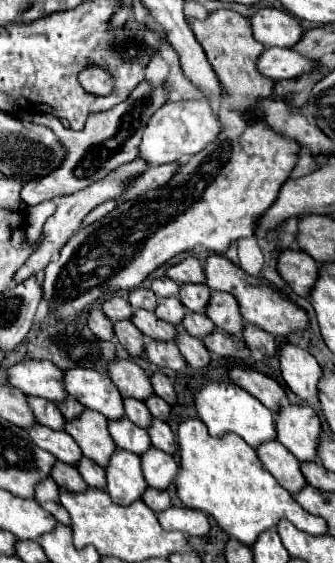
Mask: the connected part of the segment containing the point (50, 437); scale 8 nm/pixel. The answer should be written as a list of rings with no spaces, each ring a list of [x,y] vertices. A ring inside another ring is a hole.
[[[39,423],[25,427],[25,431],[29,433],[29,437],[35,441],[37,447],[53,453],[57,459],[61,459],[63,463],[75,465],[77,457],[81,457],[81,449],[77,447],[77,443],[73,441],[73,437],[69,437],[65,431],[55,431],[49,427],[43,427]]]

